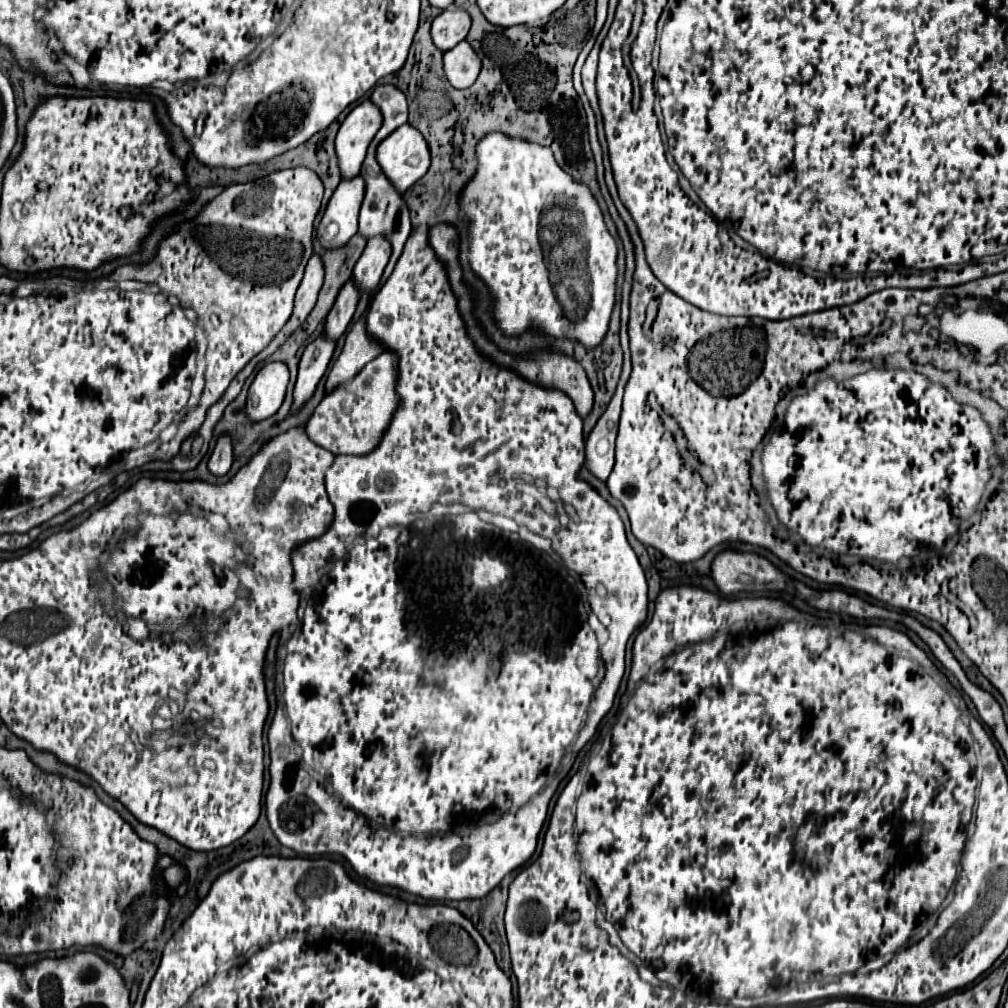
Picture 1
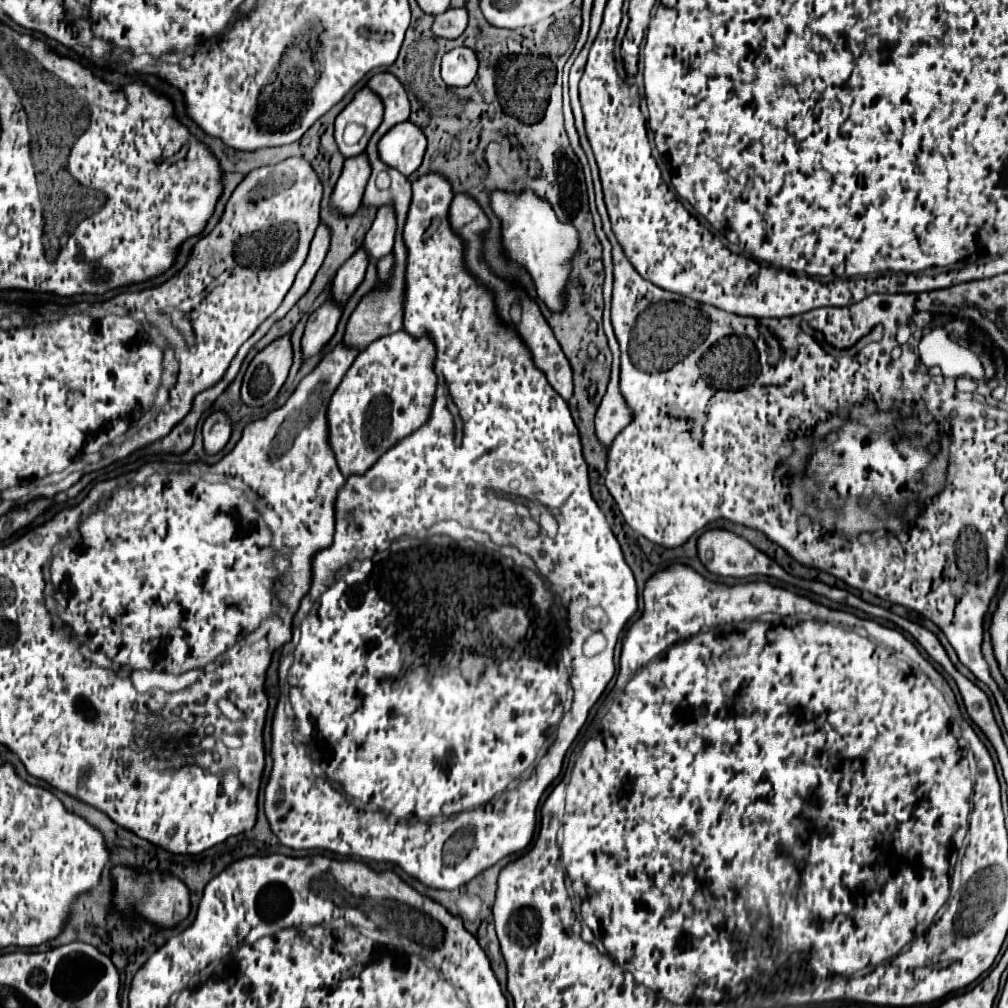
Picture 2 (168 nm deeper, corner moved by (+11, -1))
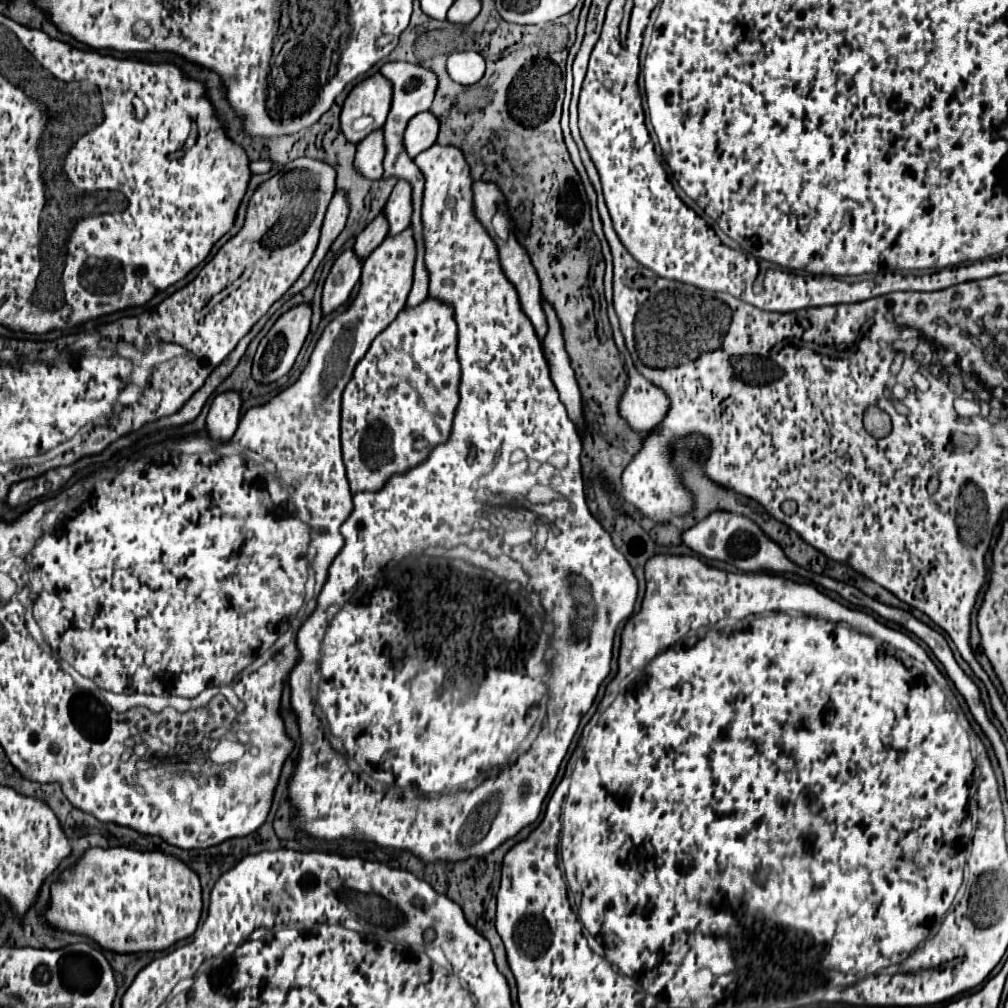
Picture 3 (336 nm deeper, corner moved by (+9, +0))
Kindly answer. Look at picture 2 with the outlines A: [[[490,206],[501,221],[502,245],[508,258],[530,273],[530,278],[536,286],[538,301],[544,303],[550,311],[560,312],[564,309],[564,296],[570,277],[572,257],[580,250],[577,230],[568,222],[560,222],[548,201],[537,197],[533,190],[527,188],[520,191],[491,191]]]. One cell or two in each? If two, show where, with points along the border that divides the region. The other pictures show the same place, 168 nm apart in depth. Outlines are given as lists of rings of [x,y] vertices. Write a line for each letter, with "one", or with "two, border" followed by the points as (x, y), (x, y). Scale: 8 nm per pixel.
A: one

